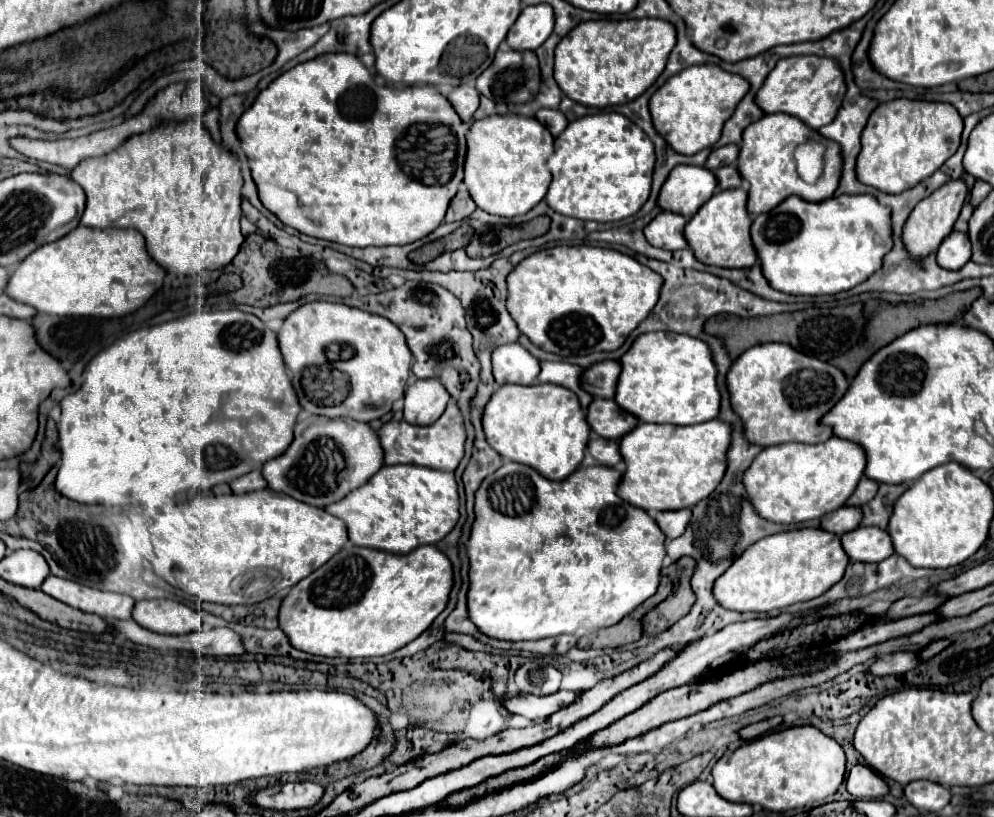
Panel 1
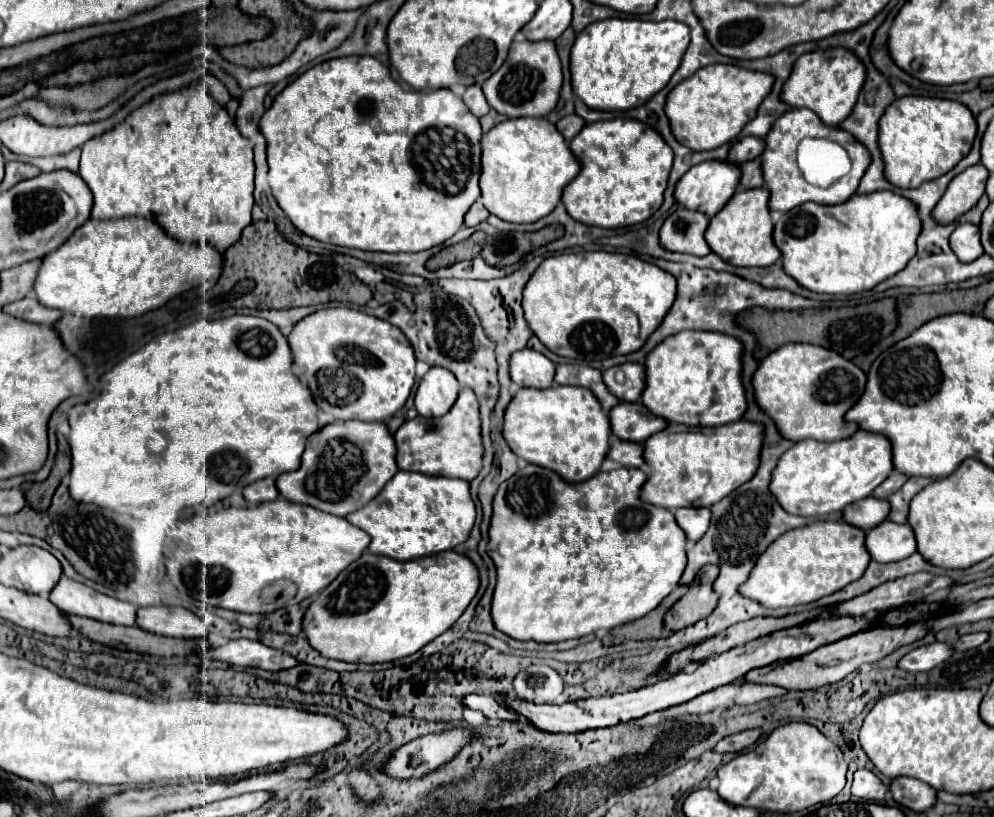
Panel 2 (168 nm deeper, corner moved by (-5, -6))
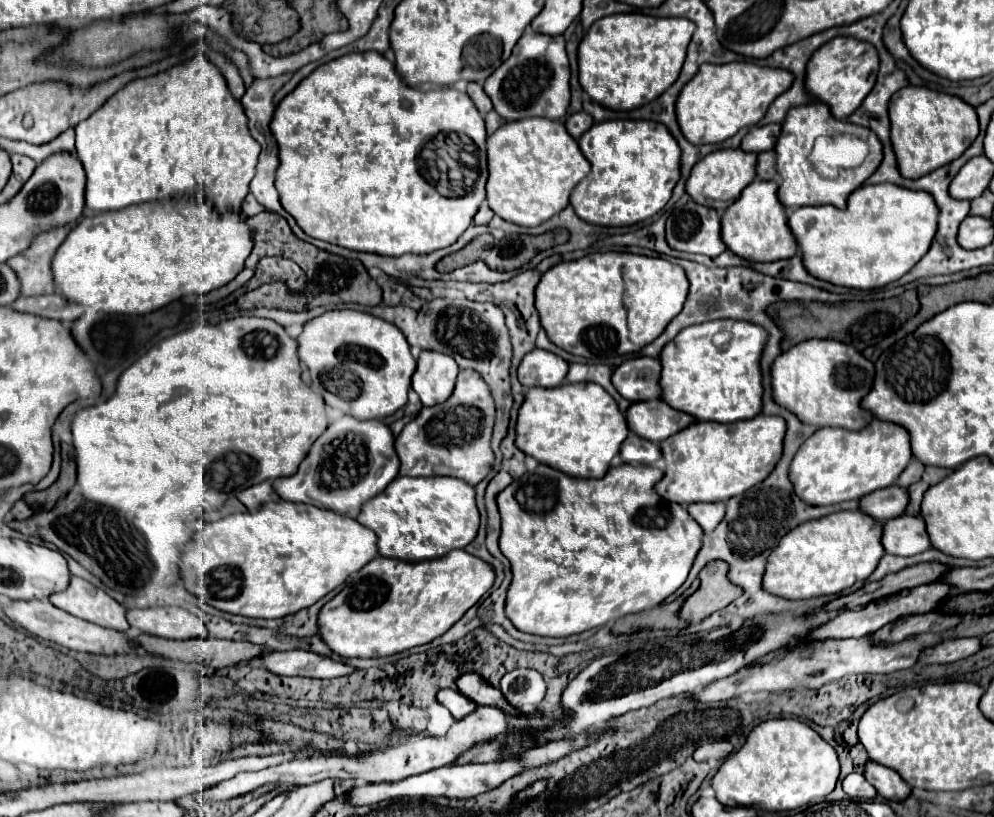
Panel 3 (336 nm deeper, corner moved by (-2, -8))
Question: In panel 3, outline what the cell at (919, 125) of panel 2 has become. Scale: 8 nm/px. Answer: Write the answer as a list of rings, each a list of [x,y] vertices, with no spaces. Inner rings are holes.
[[[904,87],[896,91],[888,103],[890,141],[898,161],[898,171],[904,179],[920,179],[954,159],[958,159],[978,135],[976,109],[946,93],[936,93],[926,87]]]

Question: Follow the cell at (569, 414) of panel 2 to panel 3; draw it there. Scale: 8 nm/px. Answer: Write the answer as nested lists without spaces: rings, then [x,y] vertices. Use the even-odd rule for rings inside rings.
[[[566,383],[554,389],[528,389],[516,419],[516,447],[538,463],[550,465],[570,477],[604,477],[628,425],[616,401],[596,383]]]

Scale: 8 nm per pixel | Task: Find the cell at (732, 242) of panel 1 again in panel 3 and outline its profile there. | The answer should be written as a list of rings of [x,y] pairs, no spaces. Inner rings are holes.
[[[750,183],[744,187],[734,205],[730,205],[722,215],[722,243],[734,255],[758,263],[758,261],[780,261],[790,259],[796,253],[794,237],[786,227],[784,207],[778,203],[778,185],[776,183]]]

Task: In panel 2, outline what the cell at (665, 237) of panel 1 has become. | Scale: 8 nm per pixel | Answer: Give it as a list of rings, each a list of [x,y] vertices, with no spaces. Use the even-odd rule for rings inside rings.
[[[679,207],[661,227],[661,247],[677,253],[707,255],[711,251],[705,241],[707,225],[709,217],[705,213]]]

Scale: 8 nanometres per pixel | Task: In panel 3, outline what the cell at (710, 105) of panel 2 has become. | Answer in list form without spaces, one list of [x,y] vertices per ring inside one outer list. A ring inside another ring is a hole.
[[[752,63],[702,65],[698,73],[684,85],[676,99],[676,119],[682,135],[692,145],[714,145],[736,135],[742,127],[756,125],[766,107],[790,87],[790,73],[772,67],[758,67]]]

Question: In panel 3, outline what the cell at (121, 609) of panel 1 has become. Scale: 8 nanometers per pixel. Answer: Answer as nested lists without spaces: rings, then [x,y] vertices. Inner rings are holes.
[[[72,577],[66,591],[50,595],[50,603],[56,605],[58,609],[68,611],[70,615],[82,617],[90,623],[108,629],[116,629],[116,631],[130,629],[126,621],[126,607],[114,601],[102,589],[96,589],[92,583],[80,577]]]

